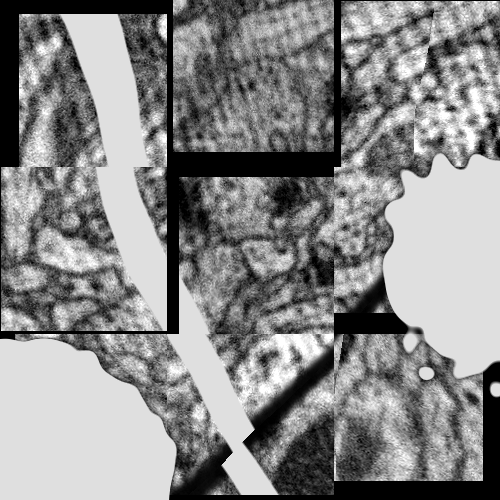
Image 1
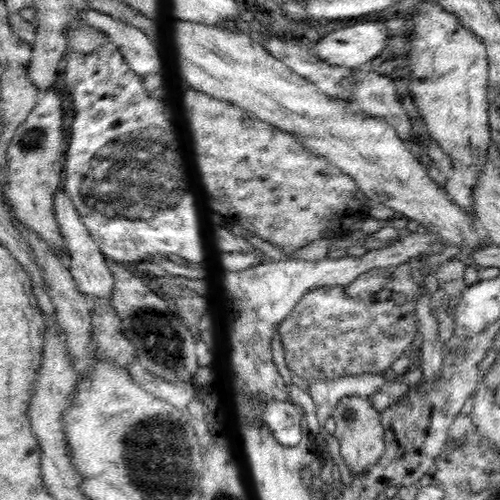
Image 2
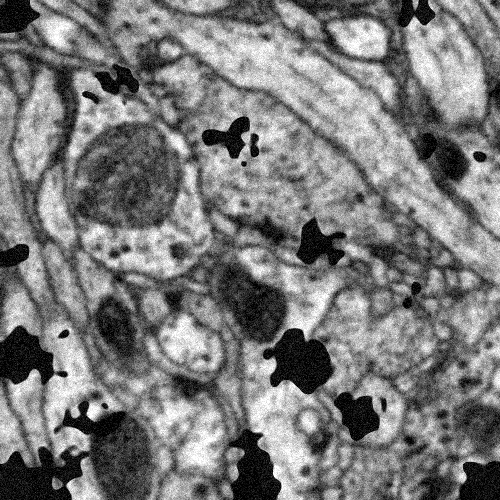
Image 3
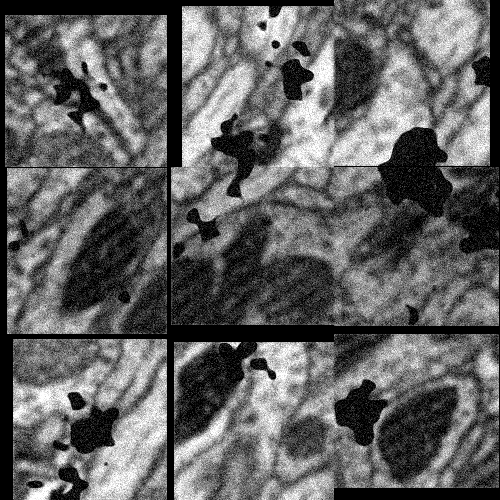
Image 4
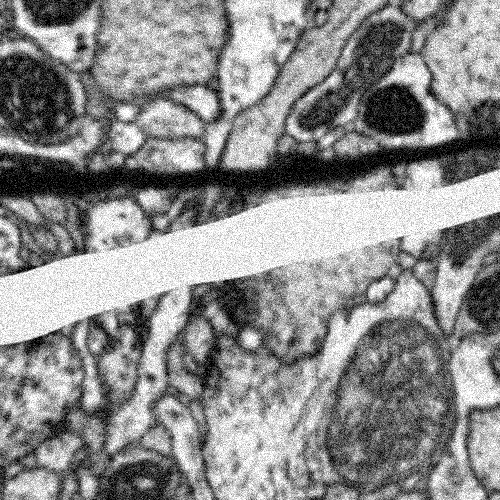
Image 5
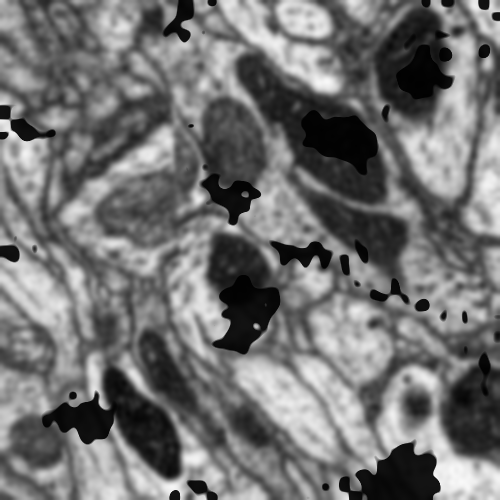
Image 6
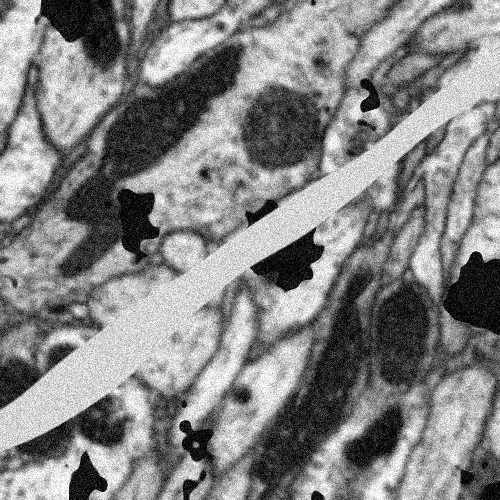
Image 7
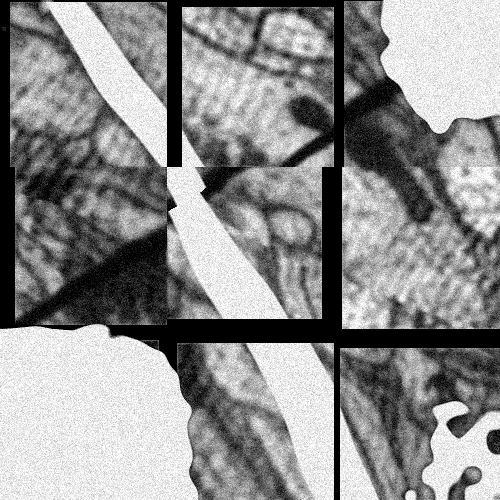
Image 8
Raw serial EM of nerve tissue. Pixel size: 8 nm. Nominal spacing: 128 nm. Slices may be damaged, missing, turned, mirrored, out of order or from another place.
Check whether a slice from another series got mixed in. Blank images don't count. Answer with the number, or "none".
5

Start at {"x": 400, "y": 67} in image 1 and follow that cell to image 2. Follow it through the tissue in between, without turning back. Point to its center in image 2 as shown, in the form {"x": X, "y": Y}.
{"x": 135, "y": 48}

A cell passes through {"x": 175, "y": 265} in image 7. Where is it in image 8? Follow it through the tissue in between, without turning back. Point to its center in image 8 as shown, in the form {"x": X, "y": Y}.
{"x": 286, "y": 226}

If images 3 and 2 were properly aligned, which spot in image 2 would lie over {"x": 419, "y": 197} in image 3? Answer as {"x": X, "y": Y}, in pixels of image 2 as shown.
{"x": 406, "y": 194}

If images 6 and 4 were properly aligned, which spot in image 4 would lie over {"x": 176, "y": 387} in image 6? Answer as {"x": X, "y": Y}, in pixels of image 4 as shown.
{"x": 329, "y": 17}

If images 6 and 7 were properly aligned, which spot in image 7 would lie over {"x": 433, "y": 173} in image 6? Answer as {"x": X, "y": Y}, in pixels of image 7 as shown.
{"x": 63, "y": 145}

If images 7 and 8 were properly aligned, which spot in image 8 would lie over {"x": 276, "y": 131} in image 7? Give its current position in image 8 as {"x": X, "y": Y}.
{"x": 244, "y": 155}

